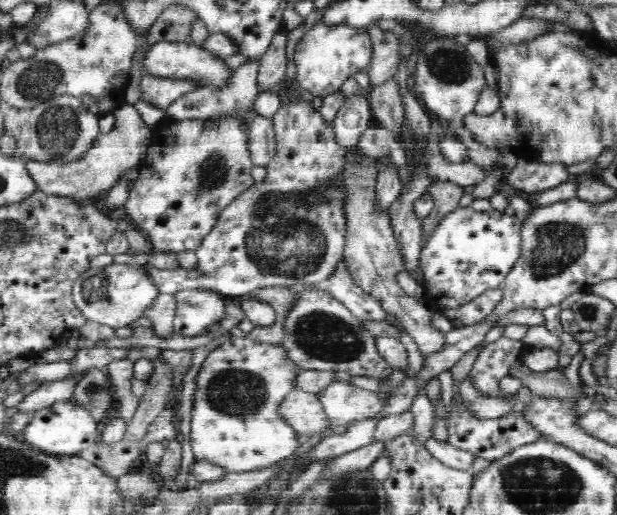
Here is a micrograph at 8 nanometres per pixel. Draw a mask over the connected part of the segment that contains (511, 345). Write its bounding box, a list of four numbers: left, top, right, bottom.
[470,336,526,395]

